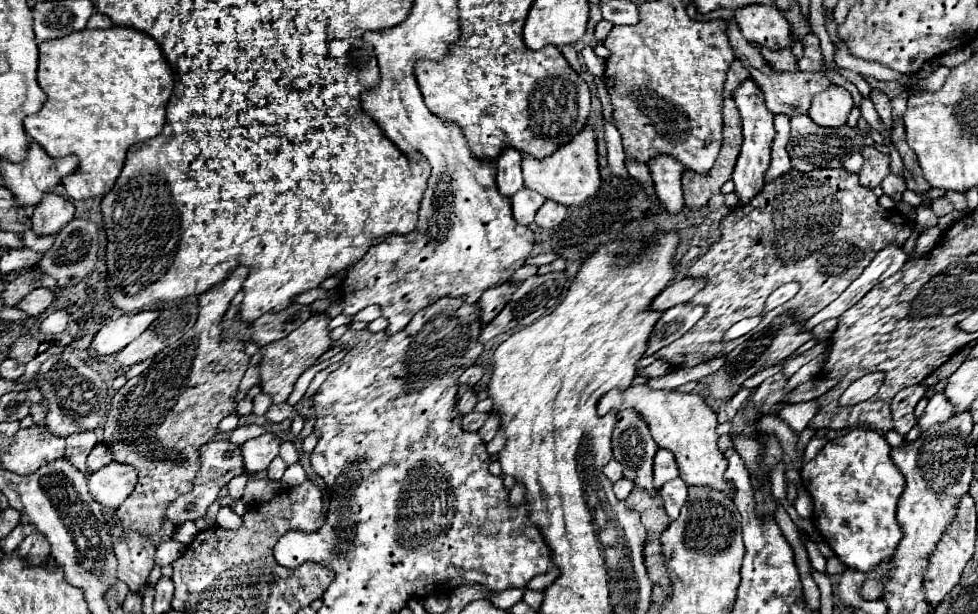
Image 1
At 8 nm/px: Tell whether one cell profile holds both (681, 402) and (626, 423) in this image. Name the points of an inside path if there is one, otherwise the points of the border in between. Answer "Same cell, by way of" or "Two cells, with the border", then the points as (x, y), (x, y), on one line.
Two cells, with the border (617, 412), (633, 408), (641, 413), (649, 426), (655, 443), (660, 448)

